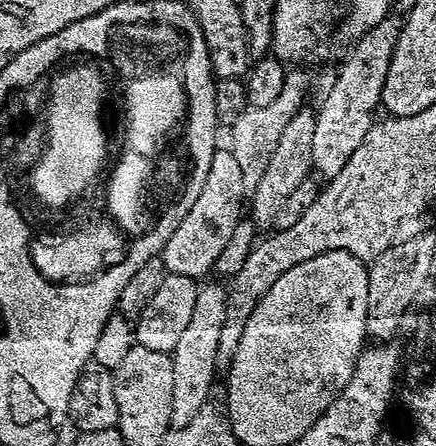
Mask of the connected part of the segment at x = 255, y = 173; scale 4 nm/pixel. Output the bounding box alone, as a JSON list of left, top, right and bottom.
[229,68,309,196]

